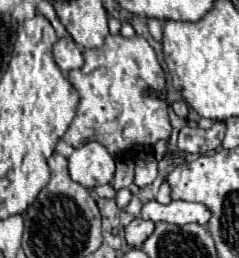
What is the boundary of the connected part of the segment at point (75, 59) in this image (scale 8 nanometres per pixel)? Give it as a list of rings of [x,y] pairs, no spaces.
[[[63,37],[53,45],[53,55],[55,63],[63,73],[69,73],[73,69],[83,67],[83,53],[77,47],[77,43],[71,37]]]

